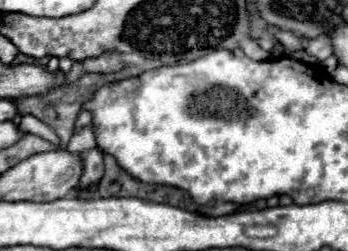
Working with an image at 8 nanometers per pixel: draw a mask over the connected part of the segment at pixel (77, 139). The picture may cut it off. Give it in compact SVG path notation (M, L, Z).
M89 125L75 132L67 145L67 150L71 153L81 154L87 148L92 149L97 146L93 126Z

